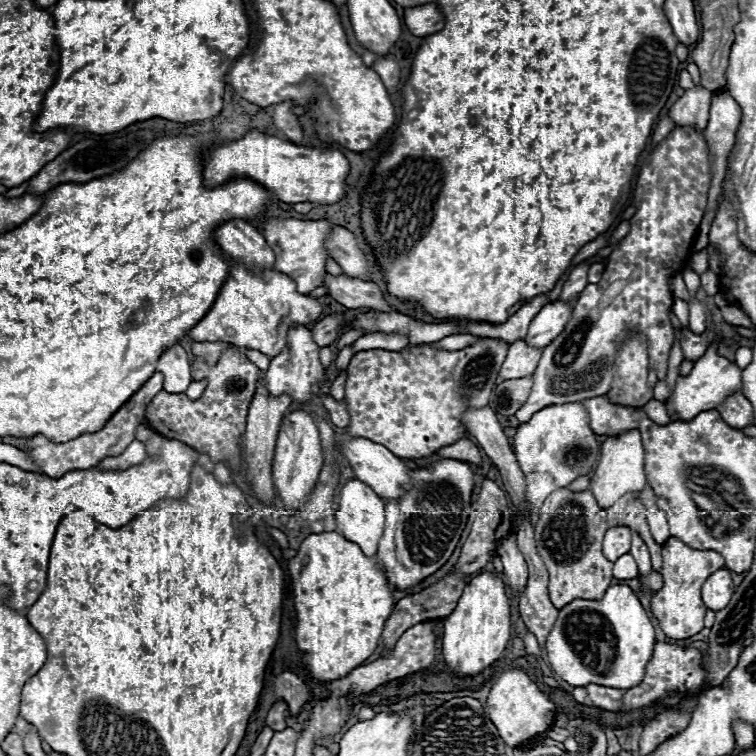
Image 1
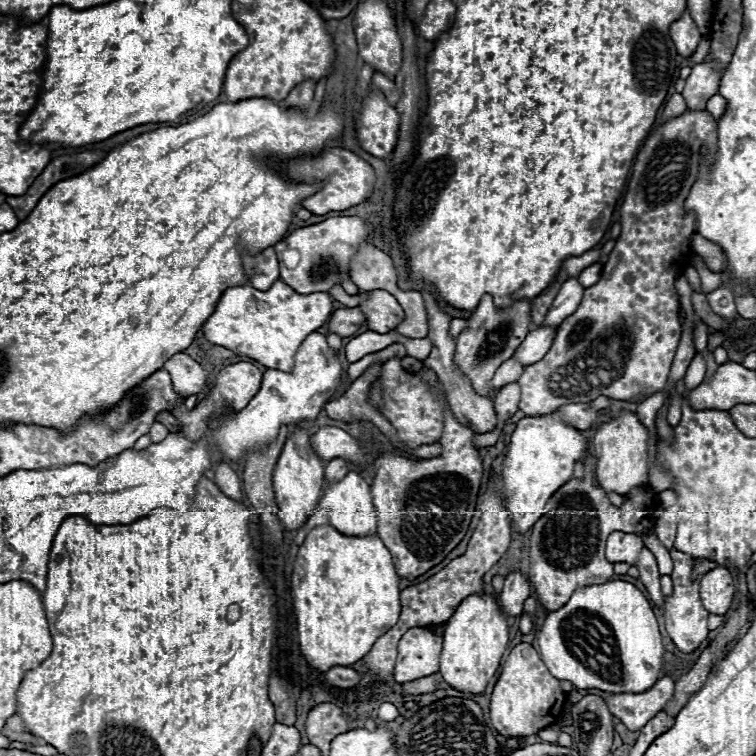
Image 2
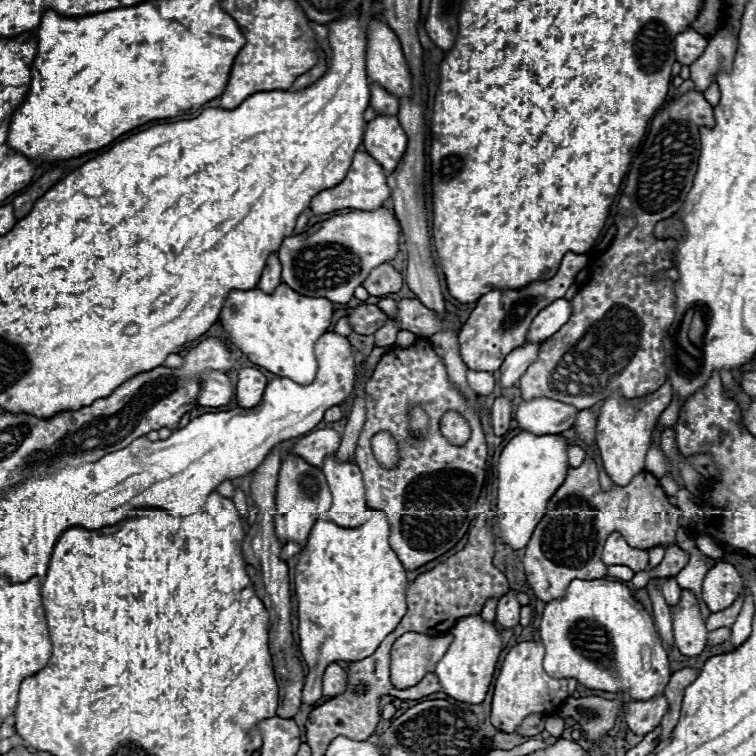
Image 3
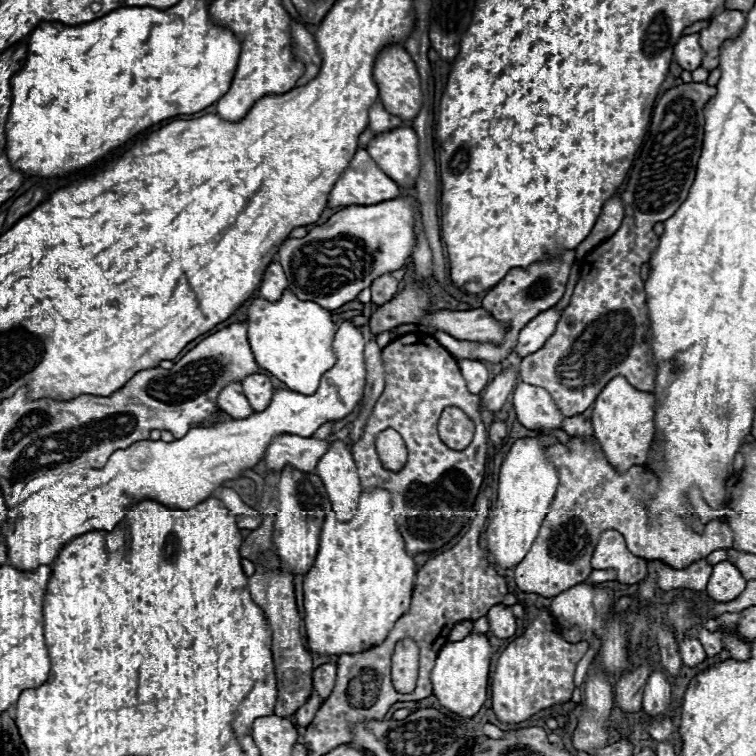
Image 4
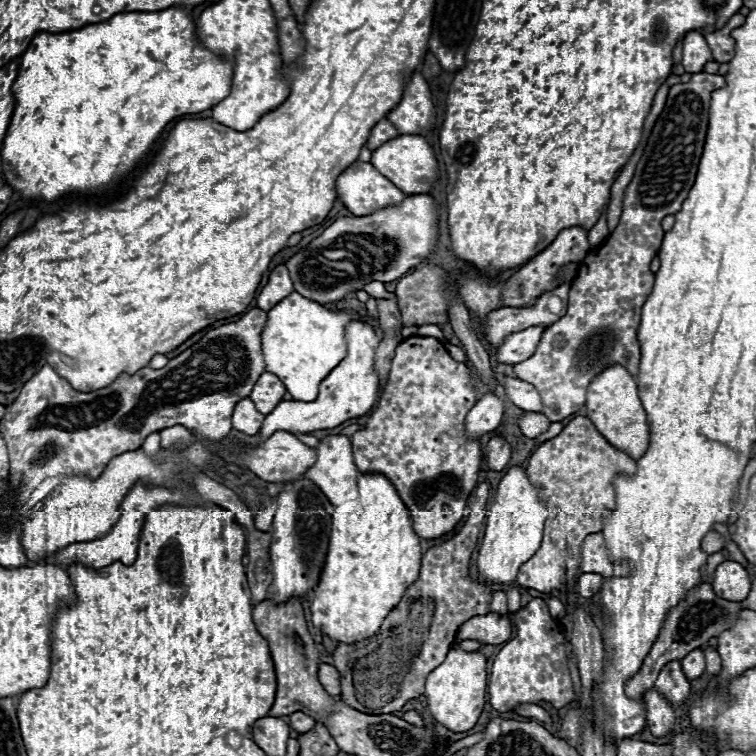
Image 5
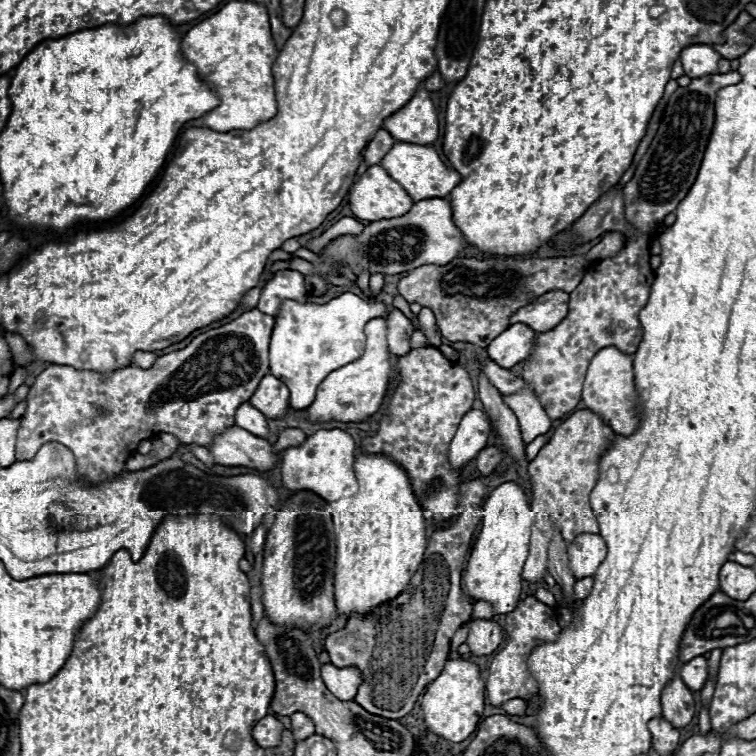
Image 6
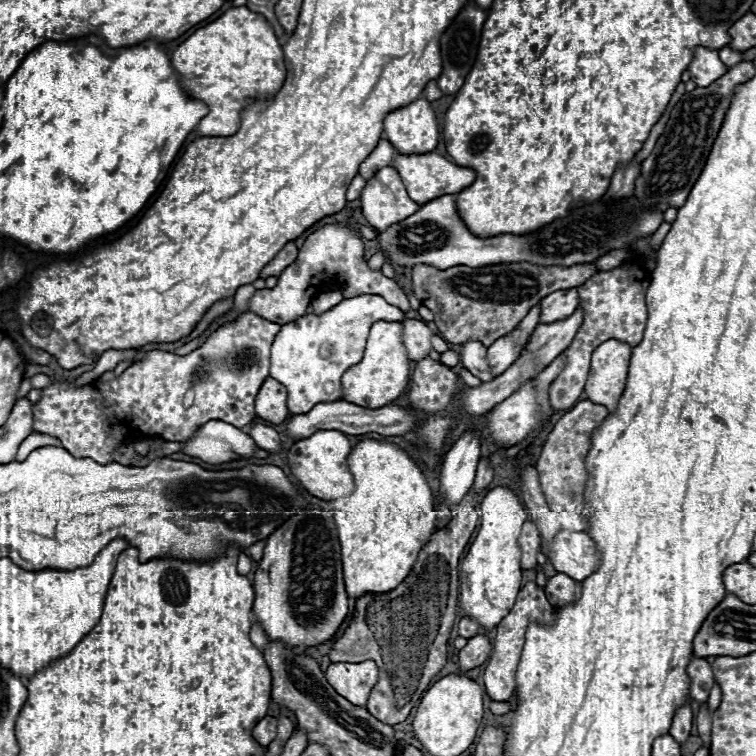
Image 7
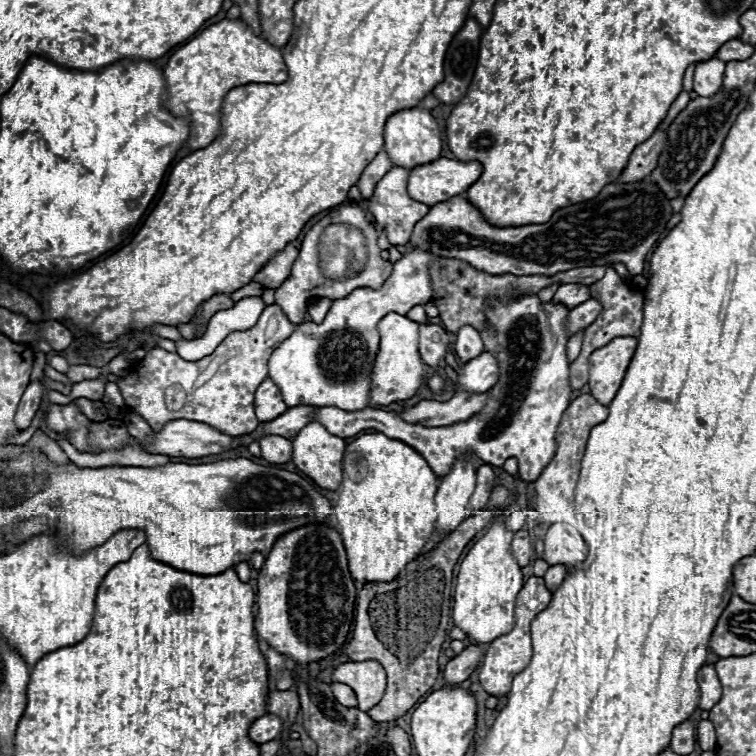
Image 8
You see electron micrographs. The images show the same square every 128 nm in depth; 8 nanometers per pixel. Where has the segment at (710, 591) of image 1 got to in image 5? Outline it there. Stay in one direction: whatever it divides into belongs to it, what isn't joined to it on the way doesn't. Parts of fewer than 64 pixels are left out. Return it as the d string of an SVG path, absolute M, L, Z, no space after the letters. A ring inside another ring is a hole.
M722 562L718 564L712 580L712 588L716 596L732 602L740 602L748 596L750 590L750 576L738 562Z

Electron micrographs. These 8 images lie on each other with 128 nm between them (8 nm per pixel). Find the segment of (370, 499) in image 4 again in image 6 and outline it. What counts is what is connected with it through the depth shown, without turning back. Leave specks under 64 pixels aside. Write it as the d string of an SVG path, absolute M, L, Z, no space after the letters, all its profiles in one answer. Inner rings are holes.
M358 456L354 462L358 494L332 502L332 518L336 532L336 568L334 568L334 590L336 590L336 612L338 616L350 618L352 614L368 616L384 602L390 602L408 586L412 574L420 568L426 550L426 524L422 508L412 494L410 482L402 466L386 456Z

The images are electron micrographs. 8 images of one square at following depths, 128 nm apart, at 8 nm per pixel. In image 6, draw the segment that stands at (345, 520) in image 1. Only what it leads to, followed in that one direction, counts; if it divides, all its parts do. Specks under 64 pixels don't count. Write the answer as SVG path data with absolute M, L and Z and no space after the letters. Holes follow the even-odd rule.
M318 430L308 436L302 446L288 448L282 460L282 486L288 490L312 490L326 502L336 502L340 498L350 498L358 492L358 482L354 478L356 446L350 434L344 430Z

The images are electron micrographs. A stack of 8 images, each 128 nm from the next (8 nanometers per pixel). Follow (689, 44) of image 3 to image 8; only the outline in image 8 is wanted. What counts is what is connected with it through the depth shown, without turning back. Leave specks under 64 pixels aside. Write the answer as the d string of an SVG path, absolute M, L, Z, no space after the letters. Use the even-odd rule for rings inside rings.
M718 58L698 62L694 70L694 92L698 96L712 96L714 92L718 92L722 86L724 68L726 68L726 62Z

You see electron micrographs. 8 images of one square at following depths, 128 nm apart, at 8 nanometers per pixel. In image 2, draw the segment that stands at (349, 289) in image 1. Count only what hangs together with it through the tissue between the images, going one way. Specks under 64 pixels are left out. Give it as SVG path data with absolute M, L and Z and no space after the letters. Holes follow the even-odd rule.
M370 290L370 292L364 292L364 294L366 294L366 298L358 304L358 308L366 316L368 330L378 332L378 334L386 334L402 322L404 310L390 292Z

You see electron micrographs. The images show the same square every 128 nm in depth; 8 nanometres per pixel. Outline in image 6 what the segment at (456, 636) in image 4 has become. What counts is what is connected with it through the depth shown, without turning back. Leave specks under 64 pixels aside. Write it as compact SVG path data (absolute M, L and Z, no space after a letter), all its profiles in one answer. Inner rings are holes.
M472 620L468 624L468 640L470 654L482 656L492 654L504 642L504 630L494 620Z

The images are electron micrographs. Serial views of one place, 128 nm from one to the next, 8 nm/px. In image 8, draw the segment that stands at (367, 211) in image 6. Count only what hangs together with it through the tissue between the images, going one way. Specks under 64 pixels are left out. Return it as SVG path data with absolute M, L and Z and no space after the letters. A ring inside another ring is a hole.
M392 166L392 170L388 170L388 174L376 184L372 198L368 198L368 210L374 216L374 222L378 226L382 226L386 230L386 236L390 240L392 246L396 244L406 244L414 224L424 218L428 214L428 206L422 202L416 202L408 196L406 192L406 182L408 182L408 170L396 170L396 166Z

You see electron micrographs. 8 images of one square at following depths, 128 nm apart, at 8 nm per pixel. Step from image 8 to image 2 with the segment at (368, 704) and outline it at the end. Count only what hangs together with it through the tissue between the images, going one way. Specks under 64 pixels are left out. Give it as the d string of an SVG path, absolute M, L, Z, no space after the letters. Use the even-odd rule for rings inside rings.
M334 666L332 670L324 673L324 680L329 685L339 688L352 688L356 684L360 684L362 674L352 670L352 668L344 668L344 666Z

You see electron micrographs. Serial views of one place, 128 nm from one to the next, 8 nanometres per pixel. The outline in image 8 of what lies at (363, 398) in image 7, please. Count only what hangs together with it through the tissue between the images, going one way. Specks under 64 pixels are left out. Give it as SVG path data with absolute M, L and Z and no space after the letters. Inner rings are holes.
M388 314L378 322L380 346L370 374L370 406L388 406L398 400L408 400L424 382L424 362L418 354L418 322Z

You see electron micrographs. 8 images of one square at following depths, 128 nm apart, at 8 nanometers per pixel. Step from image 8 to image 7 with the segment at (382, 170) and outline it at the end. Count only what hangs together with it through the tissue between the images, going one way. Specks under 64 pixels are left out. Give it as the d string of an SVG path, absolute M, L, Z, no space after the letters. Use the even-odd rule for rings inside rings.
M382 138L382 140L378 142L378 146L368 154L368 158L360 164L360 174L362 174L366 180L372 178L376 170L380 170L380 168L384 168L384 166L390 166L390 162L392 162L392 158L394 158L394 152L396 152L396 150L392 150L392 144Z

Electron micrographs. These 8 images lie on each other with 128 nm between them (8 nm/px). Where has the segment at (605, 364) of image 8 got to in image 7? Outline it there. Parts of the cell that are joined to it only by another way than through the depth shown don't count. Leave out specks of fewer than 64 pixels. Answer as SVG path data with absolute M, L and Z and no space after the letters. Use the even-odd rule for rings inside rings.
M608 340L594 350L590 376L584 386L588 400L594 404L604 404L610 412L616 412L628 380L630 354L632 348L620 340Z

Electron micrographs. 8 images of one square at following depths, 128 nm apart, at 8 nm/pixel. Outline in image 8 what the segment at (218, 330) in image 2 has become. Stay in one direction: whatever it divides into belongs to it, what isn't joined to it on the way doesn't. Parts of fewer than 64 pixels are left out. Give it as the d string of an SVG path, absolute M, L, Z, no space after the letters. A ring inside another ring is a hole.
M408 250L394 264L390 278L382 288L358 288L342 300L336 300L326 314L324 322L304 322L278 344L268 360L268 374L282 390L284 402L292 406L336 406L342 410L362 410L368 406L370 372L378 352L376 324L390 312L406 316L406 312L418 304L426 304L432 298L432 284L428 264L440 260L440 256Z

